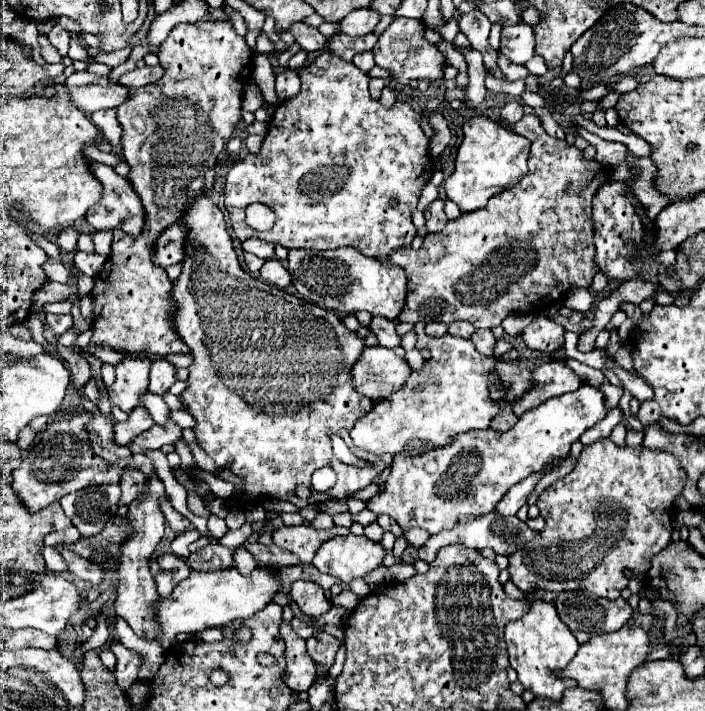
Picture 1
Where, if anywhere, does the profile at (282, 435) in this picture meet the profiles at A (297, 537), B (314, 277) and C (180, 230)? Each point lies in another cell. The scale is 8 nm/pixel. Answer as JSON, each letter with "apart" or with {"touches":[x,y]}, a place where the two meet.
{"A":"apart","B":{"touches":[320,306]},"C":{"touches":[186,238]}}

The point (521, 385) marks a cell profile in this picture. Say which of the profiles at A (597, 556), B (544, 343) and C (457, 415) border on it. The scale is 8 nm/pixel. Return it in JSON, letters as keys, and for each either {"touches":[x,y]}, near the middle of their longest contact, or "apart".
{"A":"apart","B":"apart","C":{"touches":[498,371]}}

